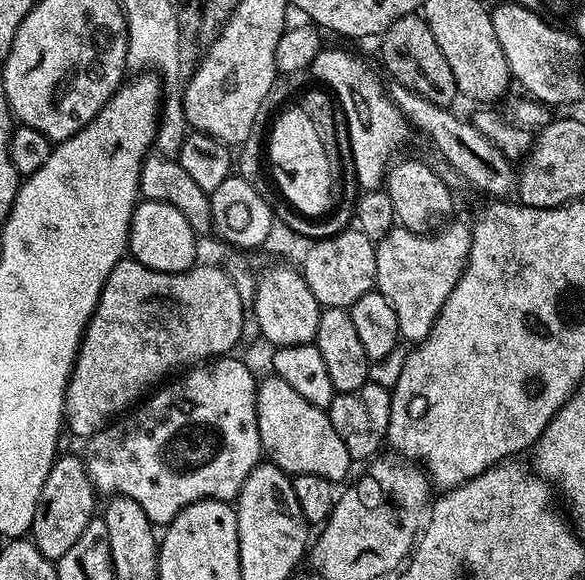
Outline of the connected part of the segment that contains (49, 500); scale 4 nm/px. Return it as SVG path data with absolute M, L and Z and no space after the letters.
M56 456L55 466L45 479L33 530L36 547L53 562L58 562L59 558L65 555L65 551L69 551L69 547L79 542L85 527L89 527L89 523L96 516L97 490L95 482L87 474L86 460L82 456L63 456Z

